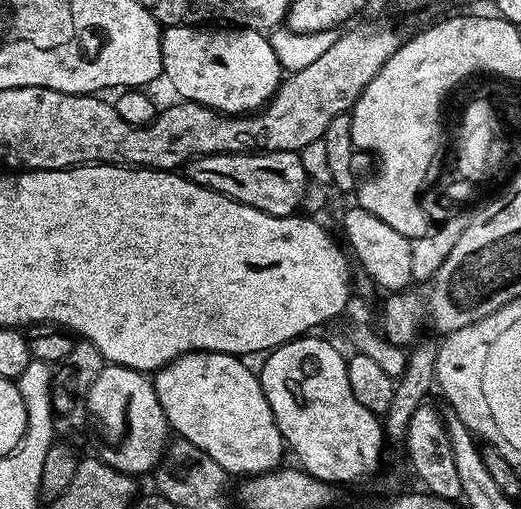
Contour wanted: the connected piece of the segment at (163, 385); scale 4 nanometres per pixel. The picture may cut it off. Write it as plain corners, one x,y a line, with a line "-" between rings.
214,350
194,352
168,362
156,371
152,379
172,433
178,439
195,444
195,448
211,456
211,460
215,460
215,464
223,467
230,476
266,474
268,470
278,469
282,465
281,457
287,454
285,439
281,436
281,429
277,426
273,410
263,392
260,377
254,367
252,370
245,362
248,361
235,354
220,354

